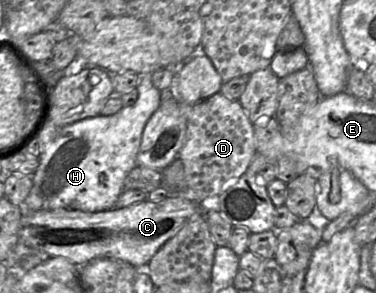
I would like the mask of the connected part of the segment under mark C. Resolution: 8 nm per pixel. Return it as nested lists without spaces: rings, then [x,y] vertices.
[[[170,195],[160,202],[152,202],[147,199],[127,207],[112,208],[99,212],[85,212],[71,208],[25,212],[23,208],[19,240],[41,255],[48,257],[62,256],[78,267],[84,266],[95,259],[108,258],[129,263],[138,272],[143,272],[147,270],[148,262],[164,243],[173,237],[190,217],[202,211],[203,209],[199,202],[177,195]]]

